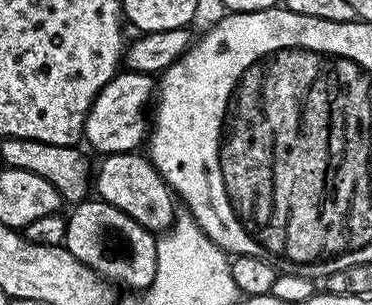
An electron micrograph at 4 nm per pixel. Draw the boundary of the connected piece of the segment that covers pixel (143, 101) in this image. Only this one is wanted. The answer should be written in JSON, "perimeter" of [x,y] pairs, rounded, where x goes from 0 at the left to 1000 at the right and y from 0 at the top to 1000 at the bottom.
{"perimeter":[[[347,230],[320,233],[317,246],[269,295],[269,308],[258,308],[237,361],[237,387],[220,430],[228,469],[242,469],[266,505],[288,511],[315,498],[368,502],[398,459],[398,370],[417,315],[417,252]]]}

